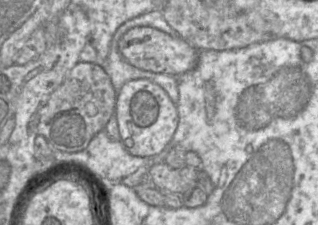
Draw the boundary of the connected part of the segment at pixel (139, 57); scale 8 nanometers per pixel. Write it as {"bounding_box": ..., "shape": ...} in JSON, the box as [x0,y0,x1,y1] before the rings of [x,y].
{"bounding_box":[118,26,199,75],"shape":[[[136,26],[129,29],[119,40],[118,49],[122,57],[132,66],[157,74],[181,75],[195,68],[198,62],[199,50],[191,46],[181,37],[172,37],[169,34],[145,26]]]}

